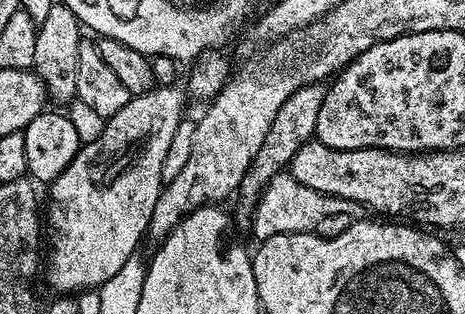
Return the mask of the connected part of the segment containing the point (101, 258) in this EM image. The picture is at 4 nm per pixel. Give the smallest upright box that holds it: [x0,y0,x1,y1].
[46,123,172,294]

